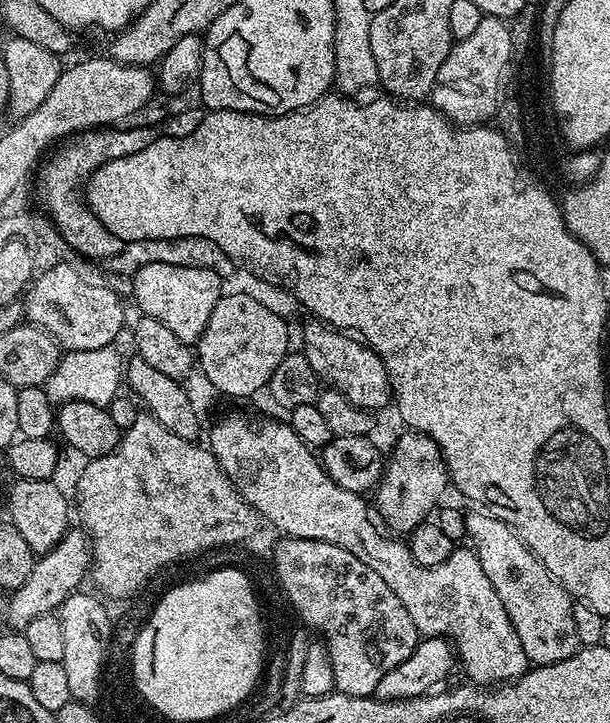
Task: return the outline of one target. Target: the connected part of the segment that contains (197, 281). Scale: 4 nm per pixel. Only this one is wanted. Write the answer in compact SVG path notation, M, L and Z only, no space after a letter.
M150 262L150 266L142 266L131 277L130 283L132 296L141 308L139 311L164 323L190 346L195 345L206 330L206 322L210 322L210 314L214 314L214 306L218 306L222 295L222 279L214 270L176 266L170 262Z

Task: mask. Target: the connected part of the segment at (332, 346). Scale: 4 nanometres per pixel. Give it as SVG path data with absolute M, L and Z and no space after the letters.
M323 322L311 323L304 328L302 351L306 362L314 366L317 378L331 391L340 392L350 398L354 406L369 410L384 408L387 404L389 407L393 399L392 384L388 380L388 371L379 354L359 339L353 338L347 331L337 330Z

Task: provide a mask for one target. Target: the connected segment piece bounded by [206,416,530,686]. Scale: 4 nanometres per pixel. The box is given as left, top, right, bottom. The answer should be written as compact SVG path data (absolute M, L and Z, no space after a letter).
M224 416L212 428L208 440L206 436L207 447L211 448L214 458L222 466L222 470L230 478L230 482L238 490L238 494L244 497L244 501L256 511L265 521L268 520L277 528L278 531L284 532L285 537L293 540L317 540L318 542L330 542L334 546L342 546L342 550L350 550L350 554L354 554L360 560L367 560L374 571L378 574L378 578L382 578L382 582L386 582L386 586L390 586L390 590L394 590L394 594L398 594L398 602L402 602L402 606L406 606L406 614L410 614L410 618L414 618L414 626L420 631L421 637L425 636L442 636L449 644L452 645L455 655L458 657L458 664L464 667L464 672L469 681L481 686L499 686L514 682L528 671L530 665L526 654L522 650L522 642L518 642L518 634L514 630L514 626L510 622L510 618L506 614L506 606L502 606L502 598L498 598L498 590L494 590L494 586L490 586L490 578L486 578L486 570L482 570L482 566L478 562L475 551L471 547L460 548L464 546L453 547L450 558L446 558L446 562L442 562L442 566L434 566L427 568L418 562L414 562L414 558L410 554L407 543L403 539L393 538L391 535L383 536L374 525L368 521L368 512L370 516L370 504L368 504L363 495L350 490L342 490L342 486L338 486L334 482L334 478L328 476L321 457L317 455L313 449L302 442L302 438L298 438L298 434L294 434L291 423L280 420L252 420L248 421L244 416Z

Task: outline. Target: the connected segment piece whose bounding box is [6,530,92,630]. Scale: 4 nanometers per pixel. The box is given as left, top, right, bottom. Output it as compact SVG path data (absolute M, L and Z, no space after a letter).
M68 531L60 539L58 546L54 546L50 552L43 553L35 561L33 572L25 584L7 597L8 624L13 629L22 630L30 622L34 622L34 618L47 612L55 613L62 601L83 585L80 583L89 575L91 563L92 550L87 535L83 531Z

